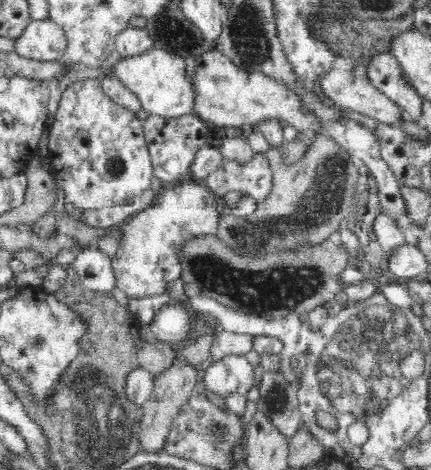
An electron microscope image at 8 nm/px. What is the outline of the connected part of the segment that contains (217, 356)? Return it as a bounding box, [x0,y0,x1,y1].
[205,328,255,368]

